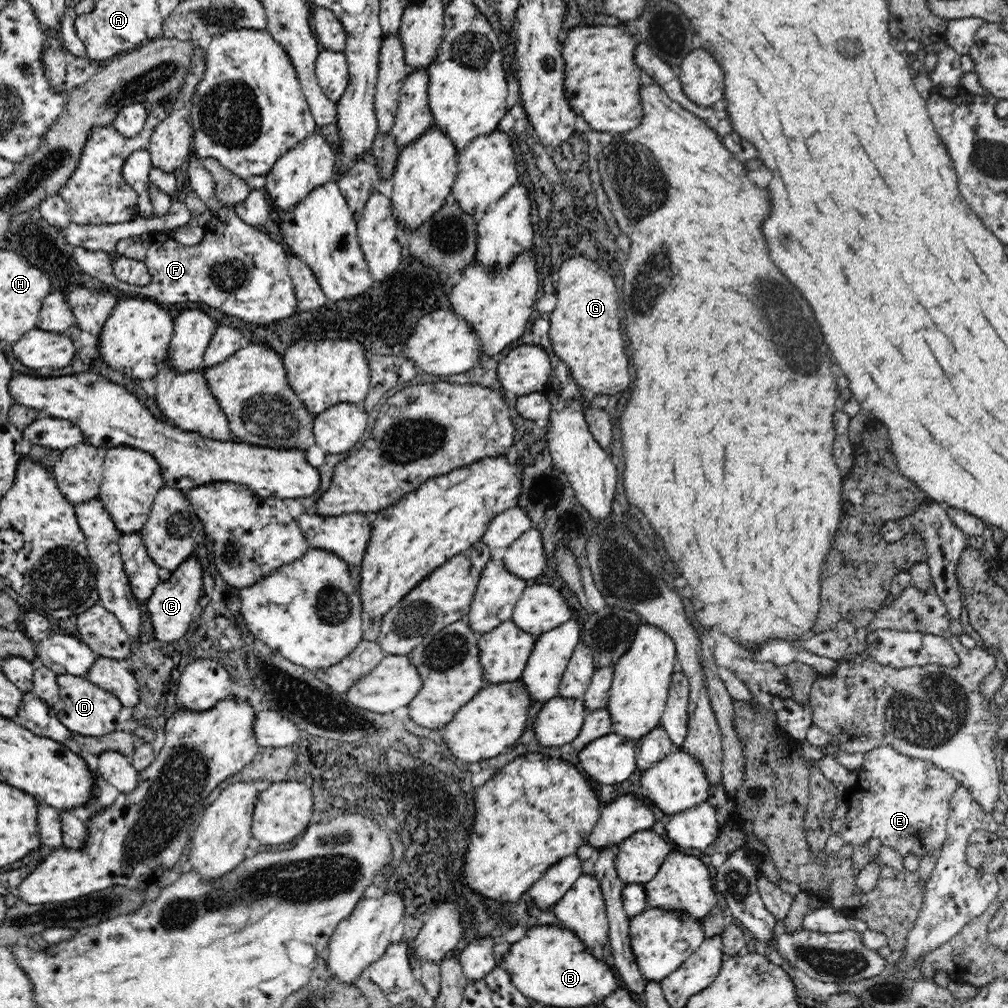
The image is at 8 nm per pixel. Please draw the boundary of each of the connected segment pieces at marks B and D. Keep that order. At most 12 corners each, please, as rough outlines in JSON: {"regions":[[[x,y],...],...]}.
{"regions":[[[542,926],[500,963],[554,1007],[602,1005],[620,988],[574,931]],[[60,674],[52,708],[70,732],[122,728],[123,707],[87,677]]]}

